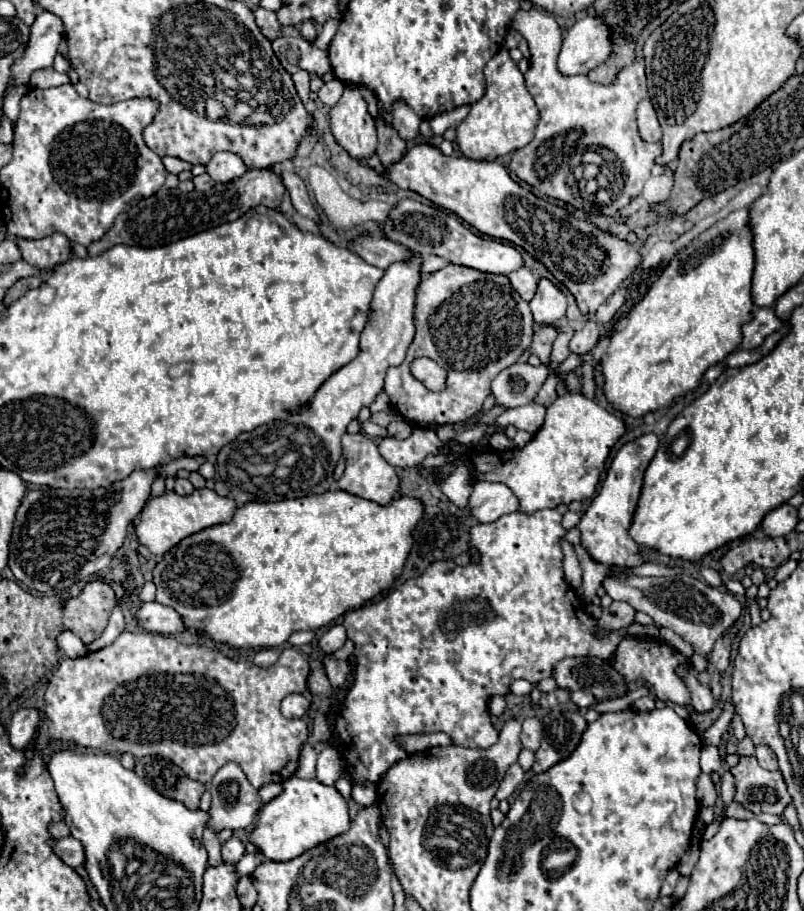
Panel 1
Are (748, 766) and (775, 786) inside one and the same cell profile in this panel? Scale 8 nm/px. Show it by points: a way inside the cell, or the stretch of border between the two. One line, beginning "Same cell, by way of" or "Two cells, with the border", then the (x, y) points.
Same cell, by way of (761, 779)

